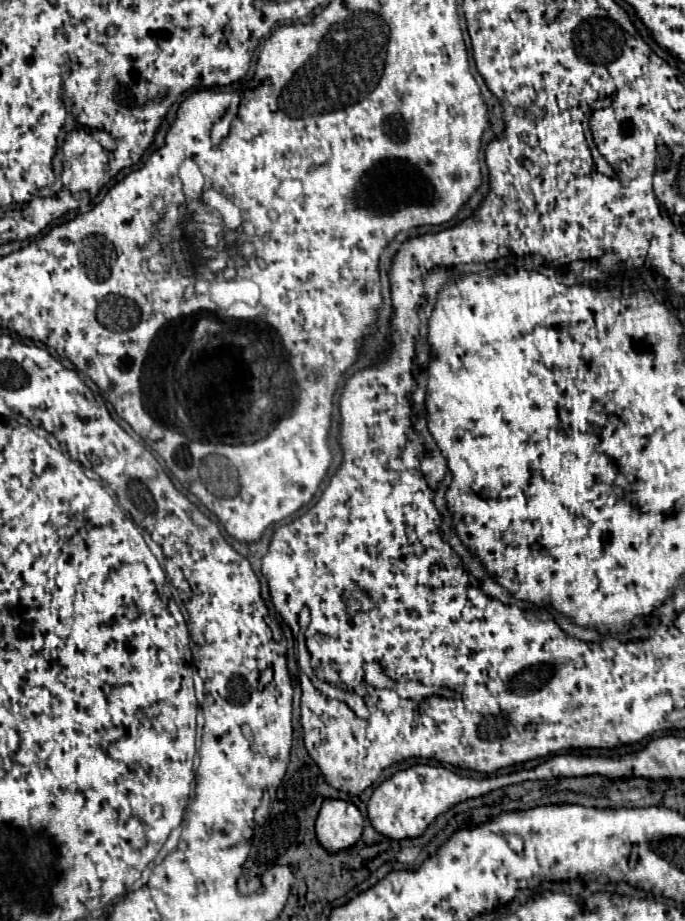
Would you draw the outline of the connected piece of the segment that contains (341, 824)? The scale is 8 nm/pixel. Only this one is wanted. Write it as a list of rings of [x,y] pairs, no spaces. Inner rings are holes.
[[[325,799],[315,829],[319,843],[329,853],[337,853],[359,841],[363,831],[363,817],[351,801]]]

